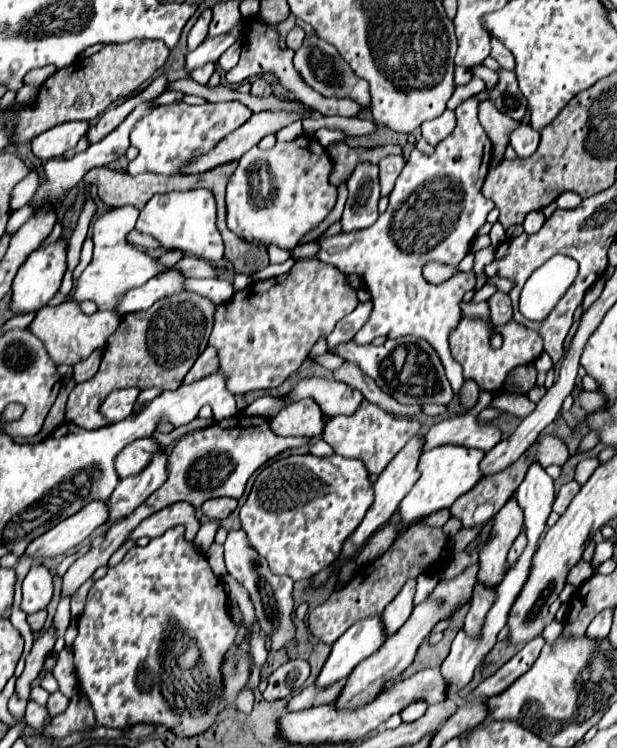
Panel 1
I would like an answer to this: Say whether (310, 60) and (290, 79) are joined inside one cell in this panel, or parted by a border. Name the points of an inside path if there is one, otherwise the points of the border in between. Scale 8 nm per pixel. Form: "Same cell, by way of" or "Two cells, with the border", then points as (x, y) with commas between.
Two cells, with the border (294, 51), (294, 67), (299, 71), (302, 79), (314, 91), (317, 91), (321, 96), (325, 96), (325, 98), (349, 99)

